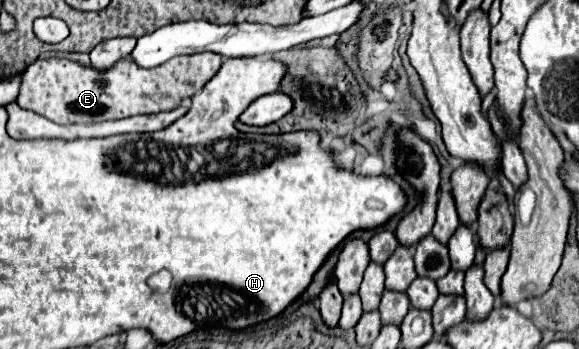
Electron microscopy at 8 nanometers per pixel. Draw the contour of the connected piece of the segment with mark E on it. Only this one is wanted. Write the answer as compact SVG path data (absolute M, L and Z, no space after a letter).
M201 52L193 56L177 56L157 68L137 68L129 56L113 64L113 68L97 70L81 66L75 60L45 58L35 60L23 72L23 84L17 104L33 110L55 124L93 124L119 120L135 114L157 114L181 106L193 98L221 68L223 56Z

